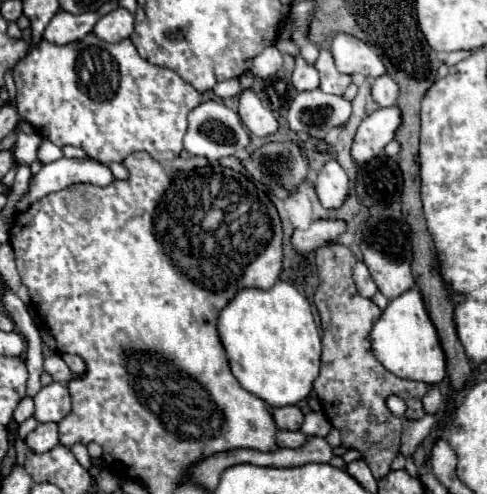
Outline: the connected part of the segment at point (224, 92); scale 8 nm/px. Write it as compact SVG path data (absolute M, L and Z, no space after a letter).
M226 80L224 84L216 84L214 86L214 94L218 98L230 98L230 96L238 96L242 92L242 86L230 86L230 80Z

